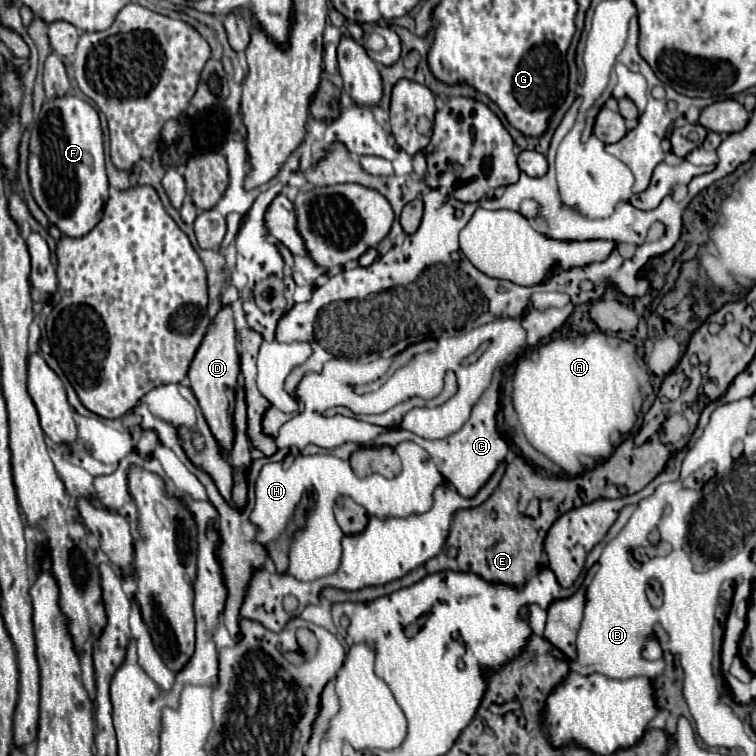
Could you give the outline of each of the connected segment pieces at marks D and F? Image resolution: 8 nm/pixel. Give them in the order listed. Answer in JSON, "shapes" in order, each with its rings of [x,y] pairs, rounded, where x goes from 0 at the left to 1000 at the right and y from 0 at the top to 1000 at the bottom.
{"shapes":[[[[294,406],[286,419],[280,422],[254,480],[249,488],[249,501],[251,512],[265,533],[265,541],[288,581],[291,591],[296,599],[304,599],[307,586],[310,586],[310,530],[312,530],[312,509],[315,509],[315,496],[317,496],[317,472],[312,462],[312,435],[310,435],[310,419],[307,419],[307,406]]],[[[98,126],[61,131],[40,171],[37,234],[42,258],[69,298],[90,313],[114,311],[132,290],[143,255],[138,192],[127,144]]]]}

